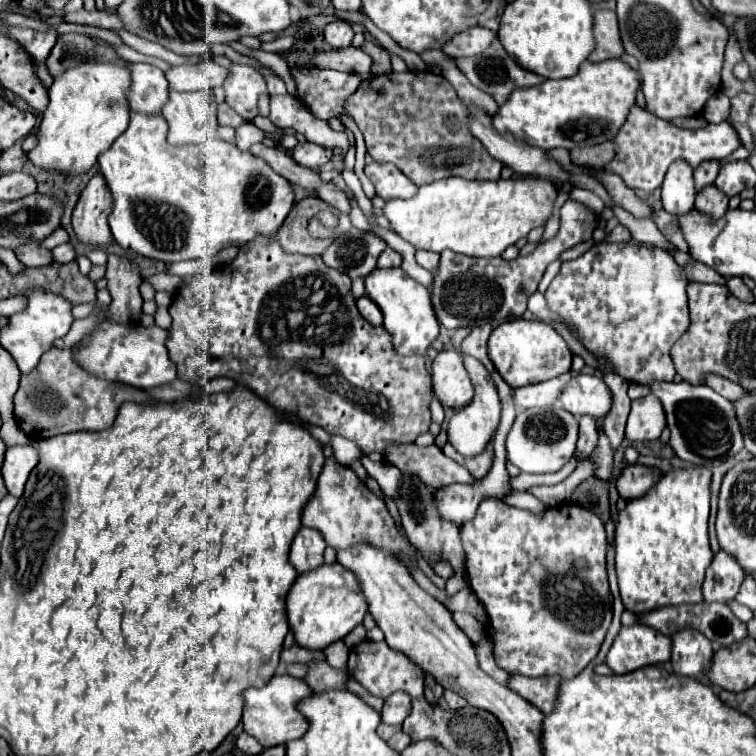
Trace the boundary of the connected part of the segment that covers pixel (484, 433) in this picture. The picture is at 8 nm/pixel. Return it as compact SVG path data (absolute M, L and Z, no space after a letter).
M463 355L463 365L469 371L469 379L473 383L475 395L471 399L471 403L463 409L459 409L451 421L449 421L449 443L461 453L461 455L477 455L481 453L481 449L485 449L485 445L491 441L491 437L497 431L499 419L501 419L501 401L497 395L497 389L489 377L489 371L483 367L481 361L477 361L471 355Z

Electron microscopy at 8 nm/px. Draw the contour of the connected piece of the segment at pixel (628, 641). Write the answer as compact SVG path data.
M649 625L621 627L605 663L619 675L671 659L671 639Z

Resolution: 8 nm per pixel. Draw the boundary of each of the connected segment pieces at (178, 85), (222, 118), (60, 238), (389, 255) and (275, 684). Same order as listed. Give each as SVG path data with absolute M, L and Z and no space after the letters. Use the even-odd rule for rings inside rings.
M215 61L199 63L199 65L181 65L173 67L165 73L169 87L177 91L201 91L201 89L215 89L221 87L227 79L229 71Z
M227 103L217 105L217 119L221 125L231 125L231 127L239 127L243 123L243 117L235 109L231 109Z
M57 227L45 241L42 241L41 246L45 249L52 250L63 243L67 243L67 241L69 241L67 231L63 227Z
M387 247L387 249L379 255L379 261L377 261L379 267L401 267L401 263L403 263L401 255L399 255L395 249L391 249L391 247Z
M273 675L271 681L259 689L247 689L243 693L245 697L245 709L243 709L243 725L245 731L255 737L263 747L275 747L285 745L291 739L299 739L307 733L309 721L297 711L297 703L305 697L309 697L313 691L309 685L305 685L303 679L291 677L291 675Z

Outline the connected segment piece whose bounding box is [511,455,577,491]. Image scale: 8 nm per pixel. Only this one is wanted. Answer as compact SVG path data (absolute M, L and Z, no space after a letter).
M573 455L571 461L567 465L563 465L557 473L553 475L527 475L527 473L519 473L517 477L511 479L511 487L515 491L529 491L535 485L557 485L561 483L567 475L571 475L571 471L577 467L577 457Z

